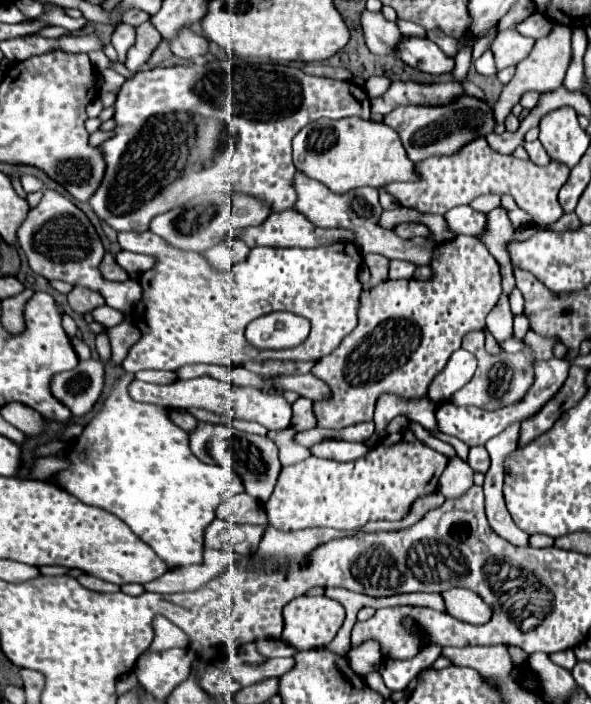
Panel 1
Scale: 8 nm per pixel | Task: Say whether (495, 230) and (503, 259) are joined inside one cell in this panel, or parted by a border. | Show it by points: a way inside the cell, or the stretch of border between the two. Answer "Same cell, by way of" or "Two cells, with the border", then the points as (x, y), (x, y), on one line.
Same cell, by way of (497, 245)

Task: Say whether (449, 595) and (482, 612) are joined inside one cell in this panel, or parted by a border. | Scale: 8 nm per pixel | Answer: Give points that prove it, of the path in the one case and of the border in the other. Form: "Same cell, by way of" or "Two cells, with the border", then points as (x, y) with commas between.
Same cell, by way of (465, 606)

